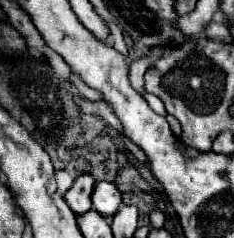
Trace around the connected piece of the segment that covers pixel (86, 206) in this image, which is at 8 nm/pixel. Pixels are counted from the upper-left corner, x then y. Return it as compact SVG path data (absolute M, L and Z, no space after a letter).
M83 174L75 180L73 188L65 192L65 202L67 206L73 210L73 214L85 214L87 210L91 210L91 190L95 186L95 180L89 174Z

